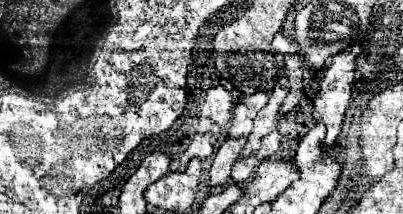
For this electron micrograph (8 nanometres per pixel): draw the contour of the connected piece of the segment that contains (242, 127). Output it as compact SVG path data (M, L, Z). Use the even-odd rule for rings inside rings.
M255 92L253 96L245 96L239 104L235 104L233 116L231 116L231 126L229 126L229 136L231 138L249 136L255 116L267 104L267 100L269 100L267 92Z

